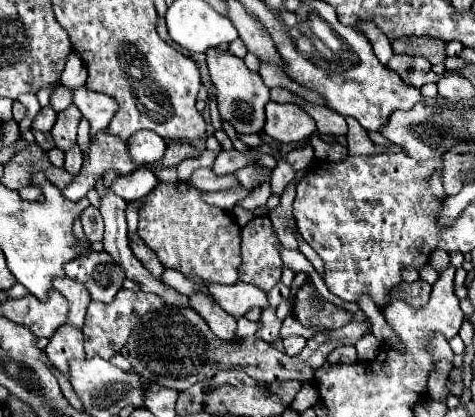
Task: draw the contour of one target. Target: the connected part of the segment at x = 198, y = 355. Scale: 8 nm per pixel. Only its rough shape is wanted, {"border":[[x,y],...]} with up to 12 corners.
{"border":[[190,309],[146,313],[122,347],[134,373],[184,391],[222,369],[308,383],[348,323],[290,357],[258,337],[218,339]]}

